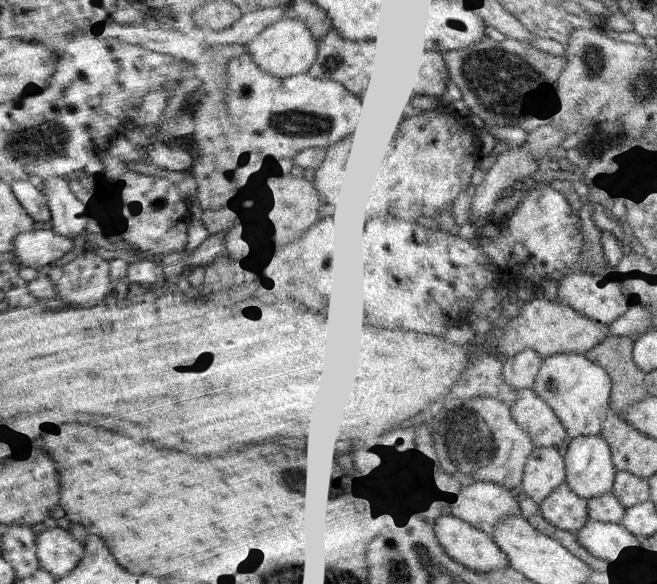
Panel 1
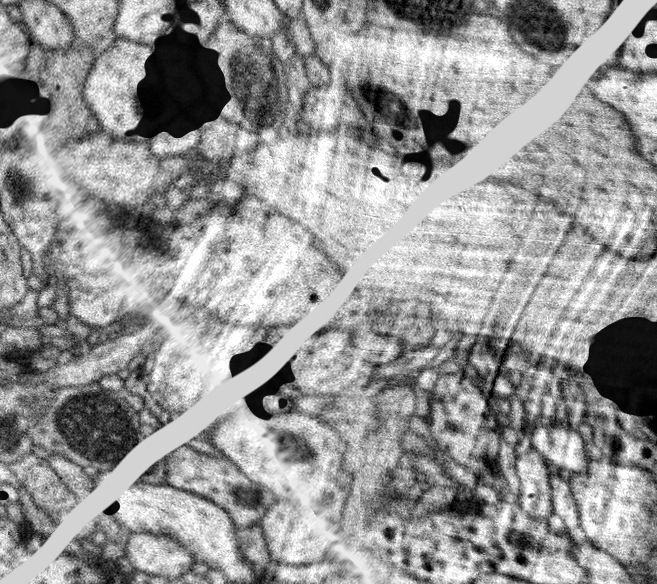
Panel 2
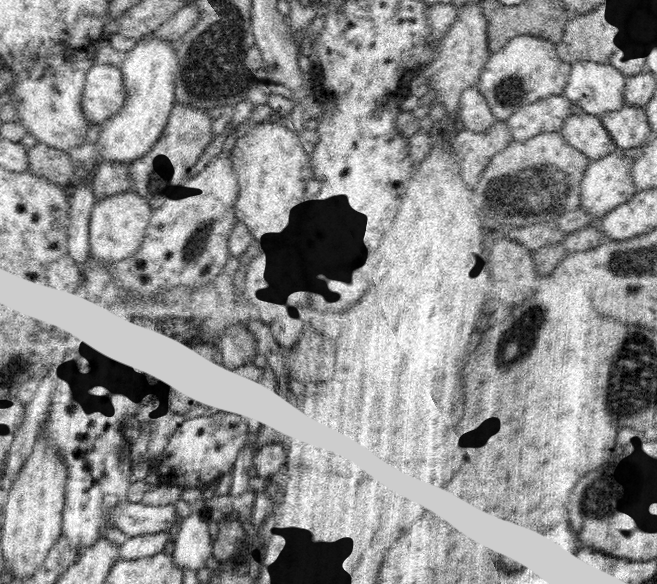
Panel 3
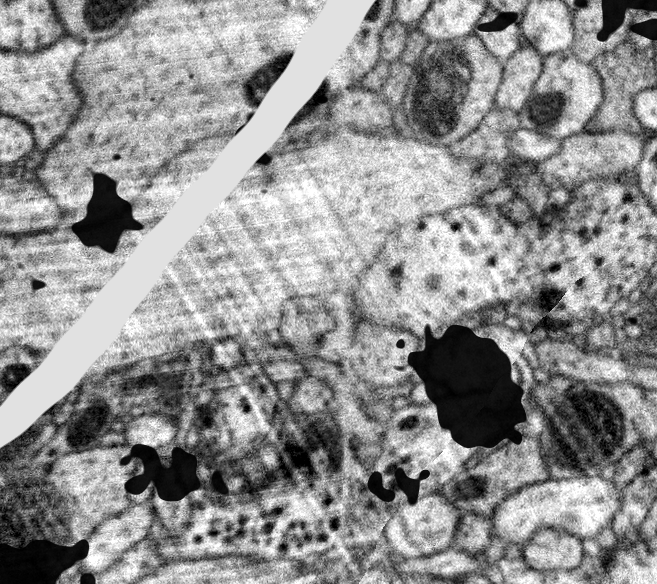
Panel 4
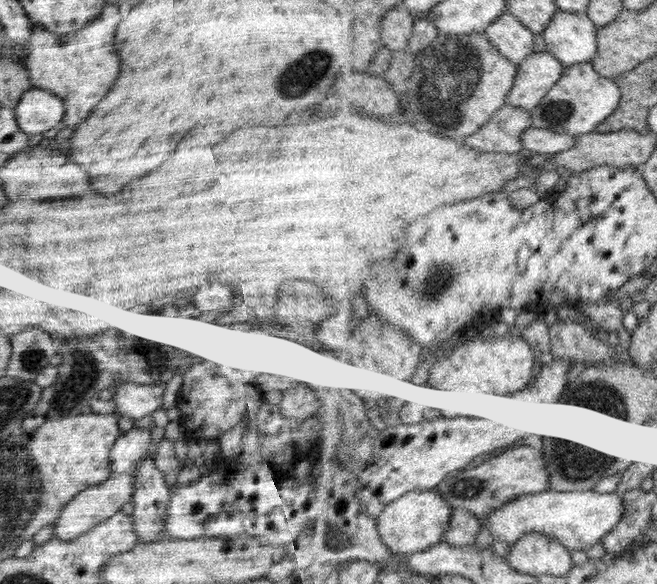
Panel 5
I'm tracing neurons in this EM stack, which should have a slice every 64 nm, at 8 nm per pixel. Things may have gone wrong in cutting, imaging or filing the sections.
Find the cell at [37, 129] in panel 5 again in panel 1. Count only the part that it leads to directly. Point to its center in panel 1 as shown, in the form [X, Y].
[56, 552]

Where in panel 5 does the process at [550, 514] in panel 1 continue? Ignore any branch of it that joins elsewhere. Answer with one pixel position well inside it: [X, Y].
[531, 7]

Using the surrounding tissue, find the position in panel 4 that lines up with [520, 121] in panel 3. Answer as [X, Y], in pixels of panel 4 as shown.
[512, 101]

